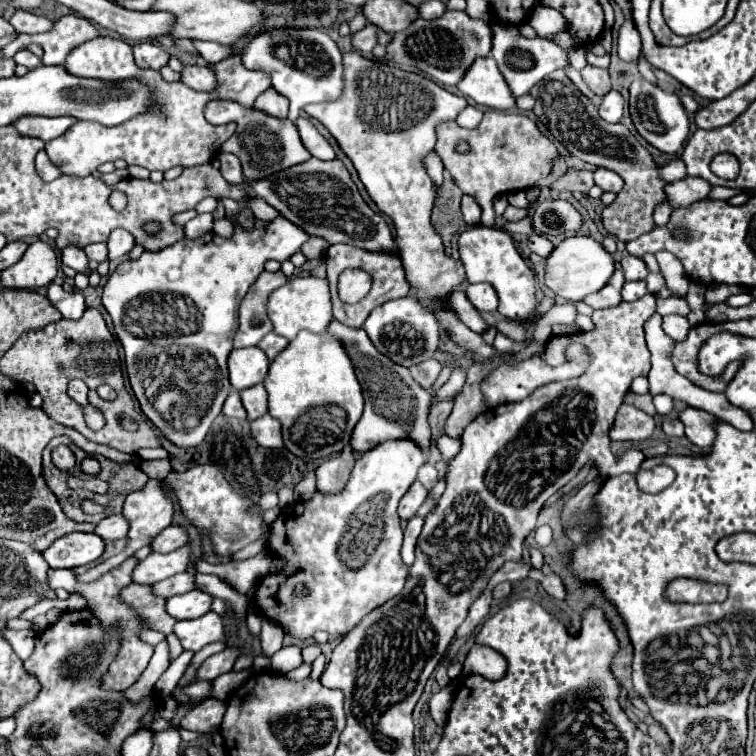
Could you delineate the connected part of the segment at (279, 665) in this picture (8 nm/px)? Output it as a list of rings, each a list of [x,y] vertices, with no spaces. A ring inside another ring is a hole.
[[[286,645],[282,647],[270,661],[272,661],[272,669],[276,673],[288,673],[292,669],[296,669],[298,665],[302,665],[302,655],[300,655],[300,647],[298,645]]]

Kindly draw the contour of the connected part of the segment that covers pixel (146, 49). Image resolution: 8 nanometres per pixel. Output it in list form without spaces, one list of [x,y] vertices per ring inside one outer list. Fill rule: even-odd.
[[[136,43],[134,45],[134,59],[140,69],[160,71],[168,63],[170,55],[156,43]]]

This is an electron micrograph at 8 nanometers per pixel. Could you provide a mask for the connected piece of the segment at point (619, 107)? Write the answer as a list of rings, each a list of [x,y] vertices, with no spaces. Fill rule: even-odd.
[[[610,91],[608,95],[604,95],[604,101],[598,109],[600,117],[608,123],[618,123],[622,119],[622,113],[624,113],[624,99],[618,91]]]

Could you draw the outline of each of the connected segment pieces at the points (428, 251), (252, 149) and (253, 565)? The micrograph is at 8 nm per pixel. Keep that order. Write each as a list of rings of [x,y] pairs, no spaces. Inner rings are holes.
[[[346,51],[342,55],[342,65],[342,95],[336,101],[312,103],[304,107],[304,111],[330,131],[340,149],[356,167],[360,181],[376,207],[392,219],[400,259],[406,269],[406,279],[416,291],[416,299],[436,311],[436,317],[446,327],[450,337],[462,349],[470,349],[474,361],[484,361],[496,355],[496,351],[484,343],[480,333],[464,327],[464,323],[460,323],[460,319],[456,319],[456,315],[452,315],[452,311],[444,305],[448,291],[456,289],[464,281],[464,265],[444,253],[442,239],[430,223],[430,211],[438,193],[426,173],[424,157],[436,145],[436,123],[454,121],[468,107],[466,97],[454,95],[416,73],[364,59],[356,51]]]
[[[210,101],[204,109],[204,115],[214,125],[236,121],[238,127],[236,127],[234,135],[228,141],[222,143],[220,151],[236,153],[242,161],[244,175],[250,177],[250,179],[272,175],[280,169],[286,169],[286,167],[292,167],[296,163],[302,163],[302,161],[310,159],[308,149],[300,141],[296,125],[292,125],[288,119],[272,119],[270,115],[264,115],[262,111],[244,109],[244,107],[240,107],[238,103],[232,103],[232,101]]]
[[[264,549],[254,556],[254,558],[243,561],[230,561],[218,565],[212,565],[208,561],[198,561],[196,569],[200,573],[214,574],[222,577],[238,593],[247,595],[257,579],[270,571],[272,563],[271,556],[270,552]]]

